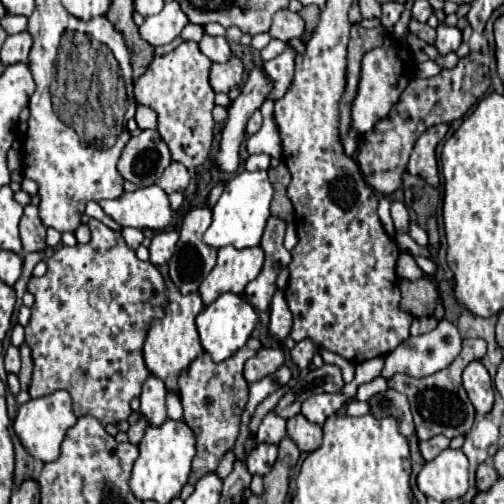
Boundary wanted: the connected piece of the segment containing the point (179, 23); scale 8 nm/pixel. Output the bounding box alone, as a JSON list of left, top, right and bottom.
[139,1,189,47]

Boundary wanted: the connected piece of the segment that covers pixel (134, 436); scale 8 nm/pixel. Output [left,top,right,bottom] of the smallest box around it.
[127,417,147,445]

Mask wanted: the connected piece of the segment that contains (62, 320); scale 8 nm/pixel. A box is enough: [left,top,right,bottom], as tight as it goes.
[25,219,167,425]

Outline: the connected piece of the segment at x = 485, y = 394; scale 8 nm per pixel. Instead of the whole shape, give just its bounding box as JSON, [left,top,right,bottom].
[463,361,493,415]

